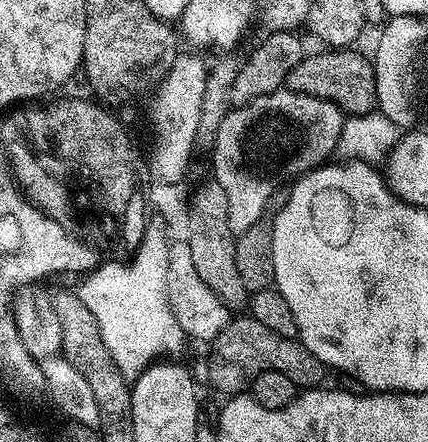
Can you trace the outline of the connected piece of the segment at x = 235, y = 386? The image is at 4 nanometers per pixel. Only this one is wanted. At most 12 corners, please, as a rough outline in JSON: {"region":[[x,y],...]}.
{"region":[[236,316],[210,343],[208,378],[243,394],[262,372],[298,388],[326,373],[299,337]]}

